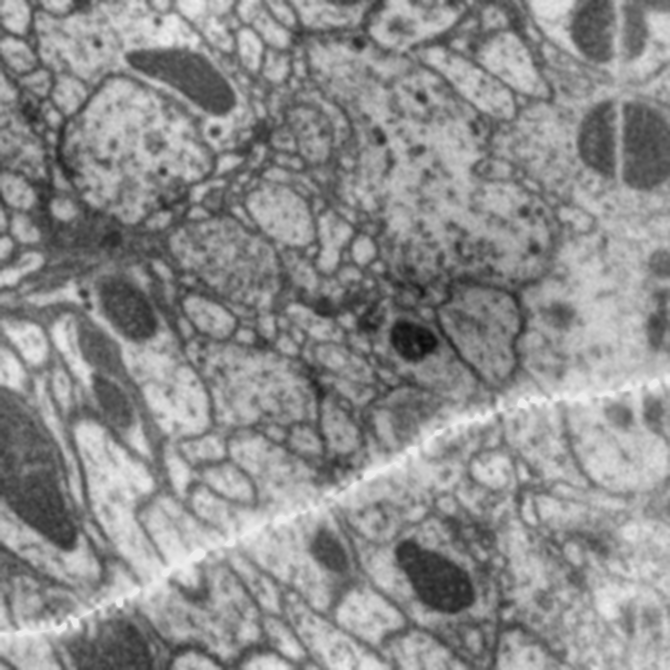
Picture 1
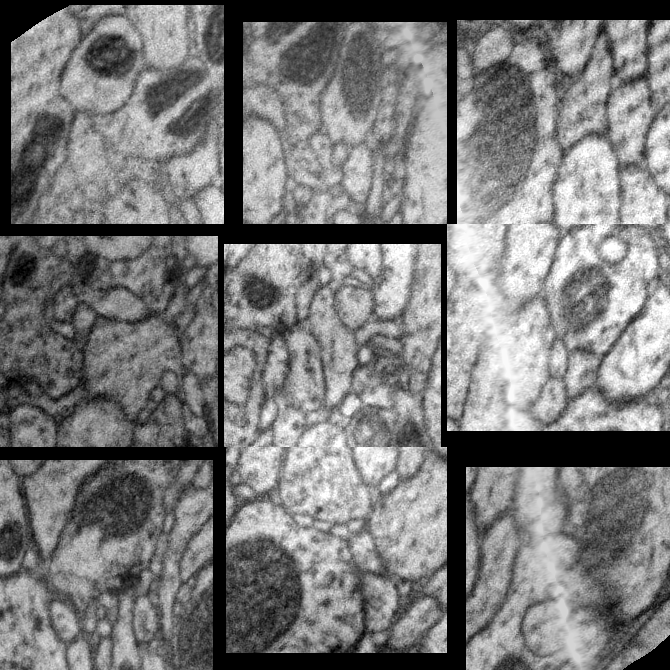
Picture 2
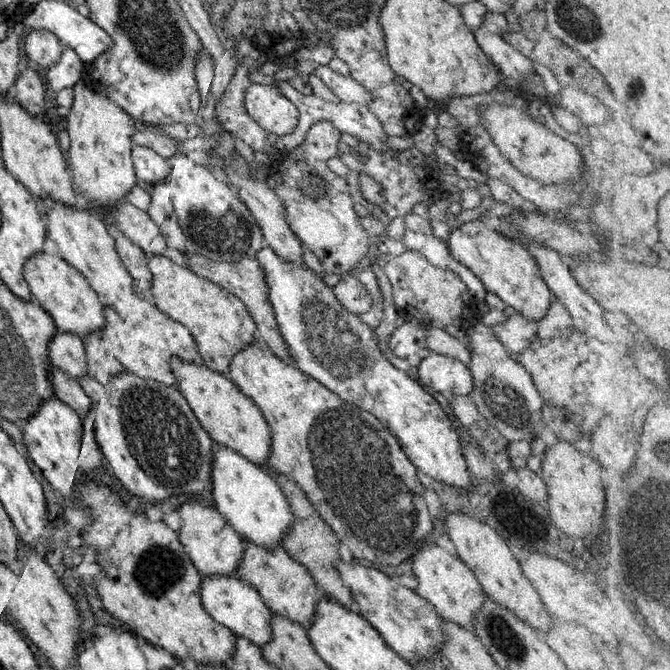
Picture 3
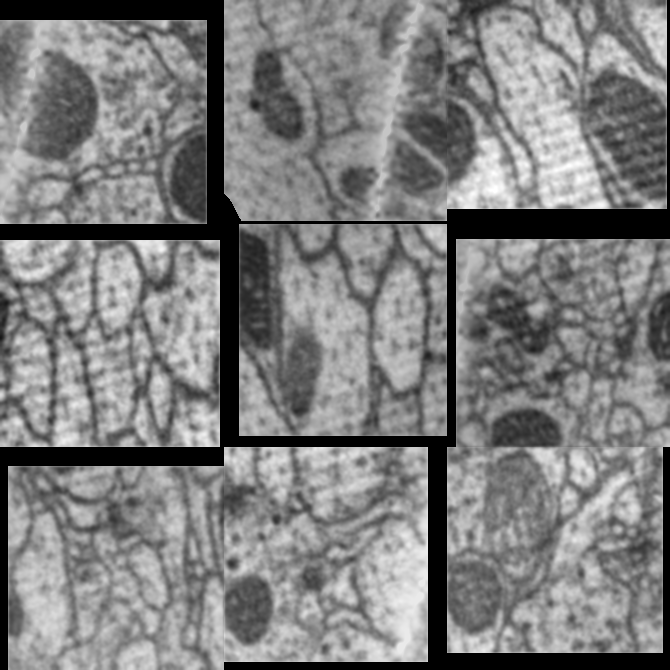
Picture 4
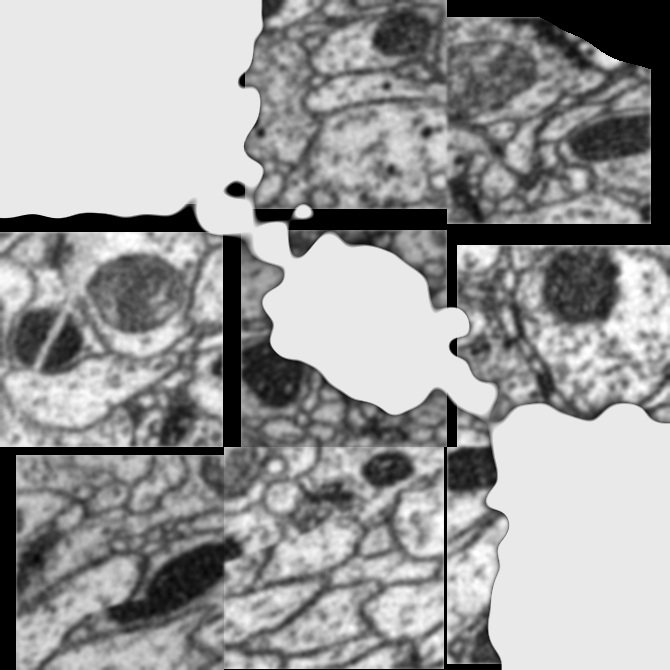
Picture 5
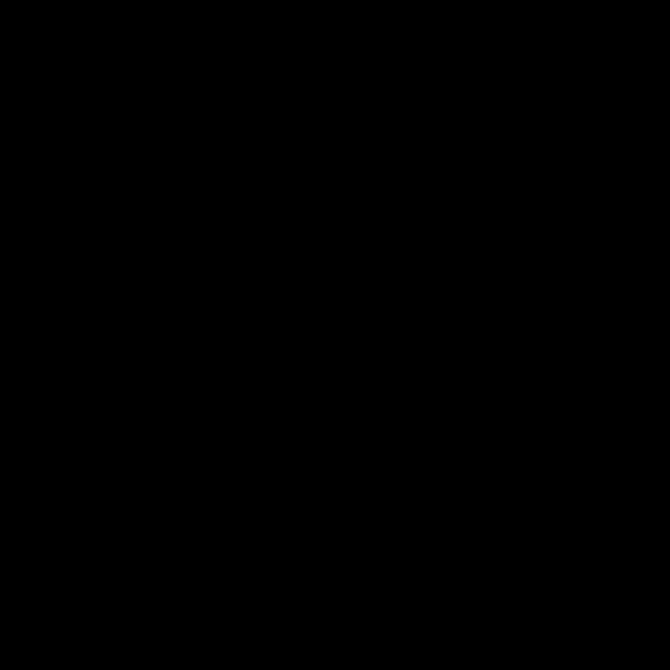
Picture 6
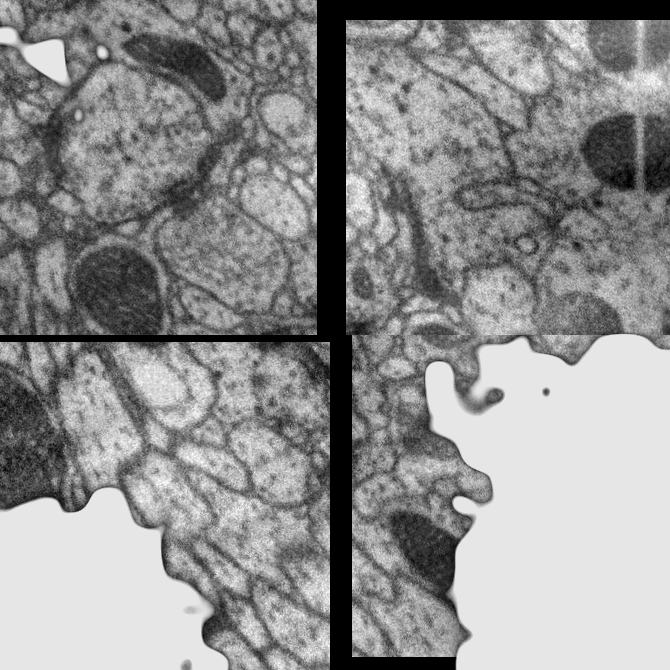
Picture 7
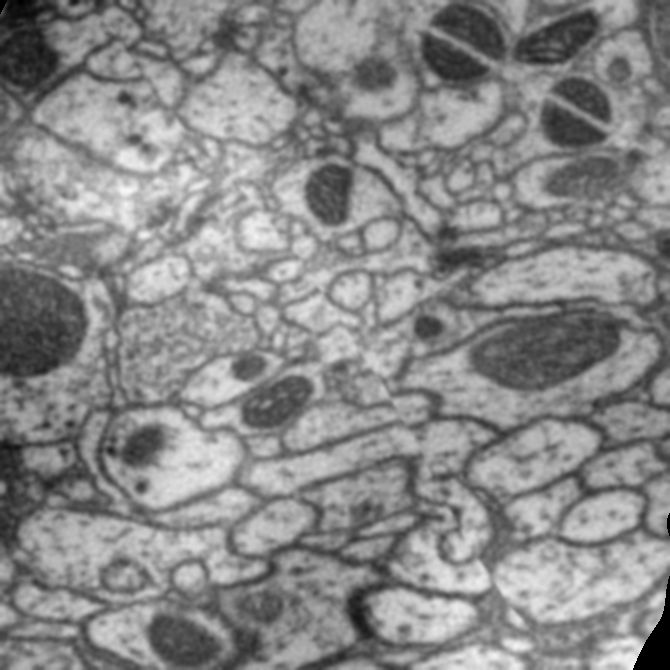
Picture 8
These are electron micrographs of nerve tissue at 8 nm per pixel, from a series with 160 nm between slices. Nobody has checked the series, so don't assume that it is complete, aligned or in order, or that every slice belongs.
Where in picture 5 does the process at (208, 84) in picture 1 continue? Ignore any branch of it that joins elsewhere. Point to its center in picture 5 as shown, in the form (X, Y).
(600, 219)

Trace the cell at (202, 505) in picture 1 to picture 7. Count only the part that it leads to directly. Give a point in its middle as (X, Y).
(253, 535)

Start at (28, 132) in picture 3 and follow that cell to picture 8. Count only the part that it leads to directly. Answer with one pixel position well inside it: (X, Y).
(232, 505)

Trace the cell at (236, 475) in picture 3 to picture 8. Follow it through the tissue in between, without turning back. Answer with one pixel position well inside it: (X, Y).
(531, 458)

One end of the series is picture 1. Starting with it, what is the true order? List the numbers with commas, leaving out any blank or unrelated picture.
1, 7, 5, 4, 8, 2, 3

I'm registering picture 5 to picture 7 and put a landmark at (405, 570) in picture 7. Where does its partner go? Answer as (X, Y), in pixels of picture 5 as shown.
(162, 631)

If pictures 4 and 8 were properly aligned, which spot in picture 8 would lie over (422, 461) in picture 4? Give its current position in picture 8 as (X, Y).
(176, 194)

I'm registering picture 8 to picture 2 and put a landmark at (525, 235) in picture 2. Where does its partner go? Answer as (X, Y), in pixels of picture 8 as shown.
(424, 437)

